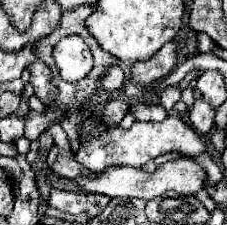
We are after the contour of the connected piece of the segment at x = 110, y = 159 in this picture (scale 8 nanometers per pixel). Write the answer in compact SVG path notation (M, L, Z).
M169 115L161 123L135 121L129 129L121 129L121 127L105 129L103 125L93 125L93 137L81 139L81 145L79 145L79 151L75 153L75 159L91 171L103 171L105 167L111 167L111 165L141 167L147 161L151 161L159 155L171 153L171 151L175 151L179 155L187 155L187 157L197 157L197 155L207 151L207 145L205 145L205 139L191 125L187 125L181 117Z

